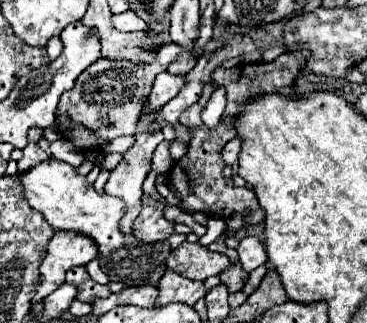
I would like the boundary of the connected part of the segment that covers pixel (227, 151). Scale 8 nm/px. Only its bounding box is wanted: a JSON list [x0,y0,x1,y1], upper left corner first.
[221,137,241,165]

